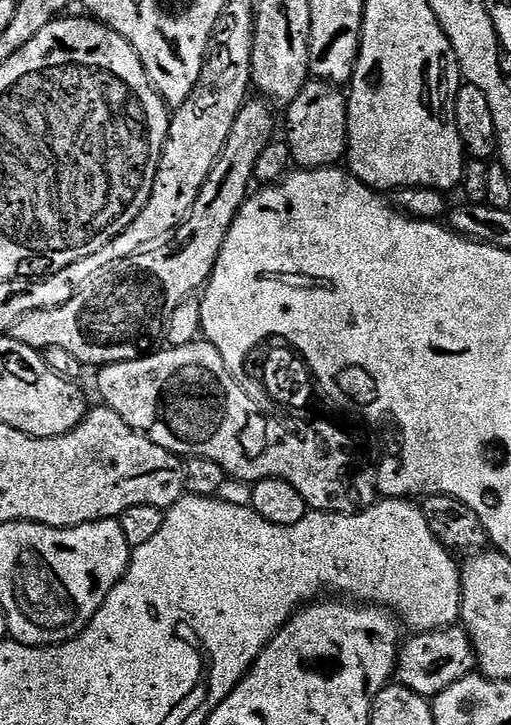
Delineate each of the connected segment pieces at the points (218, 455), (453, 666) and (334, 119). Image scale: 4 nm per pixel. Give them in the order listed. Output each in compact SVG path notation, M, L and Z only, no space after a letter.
M197 342L195 344L187 344L186 346L178 346L177 348L165 347L163 350L157 350L149 355L141 356L138 360L127 360L126 362L118 362L117 364L105 364L97 372L100 373L96 376L96 388L100 391L101 398L104 399L101 401L107 407L112 408L114 414L119 414L136 432L144 433L155 444L162 446L166 450L170 450L178 457L187 458L189 456L197 456L198 458L210 458L210 462L218 462L218 466L222 466L225 477L233 480L255 482L273 476L279 480L290 482L290 486L294 486L294 490L298 490L298 494L302 494L302 498L313 512L341 512L347 516L352 516L355 512L364 512L371 504L375 504L378 499L378 489L373 473L352 472L352 460L348 457L348 452L342 445L331 444L324 436L312 436L309 440L303 440L298 433L291 432L288 429L291 427L285 421L278 420L274 416L265 416L261 412L260 407L246 394L246 390L242 390L242 386L238 386L238 382L232 377L230 370L226 366L226 362L222 362L222 354L218 354L218 350L212 344Z
M463 626L440 628L436 632L412 634L403 641L400 655L396 657L395 679L404 687L425 698L434 698L454 682L477 671L476 650L468 631Z
M315 78L309 79L308 83L304 85L303 90L298 94L298 98L294 98L294 102L290 102L286 106L286 112L288 112L288 148L292 151L293 162L296 163L293 165L299 166L304 170L309 168L331 168L339 165L345 159L348 151L348 97L337 85L325 84L323 80Z

